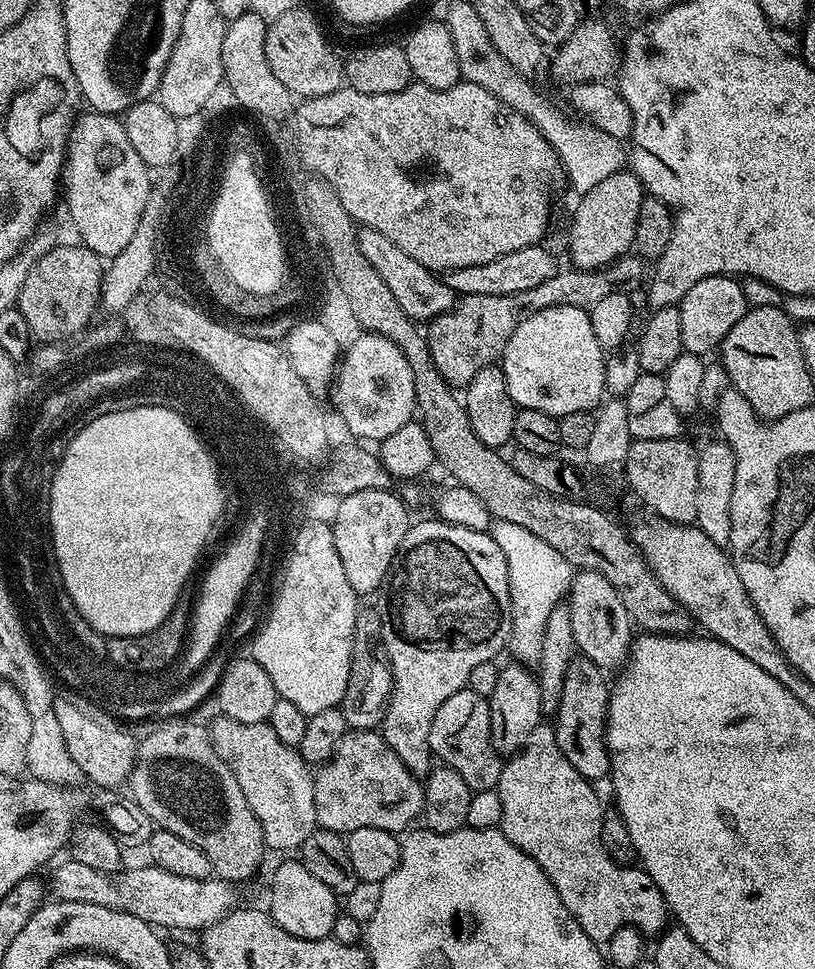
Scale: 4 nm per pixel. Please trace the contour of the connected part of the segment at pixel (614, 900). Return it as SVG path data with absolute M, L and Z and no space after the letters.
M541 722L534 734L530 734L530 742L514 756L507 757L500 769L500 777L495 786L495 792L502 798L502 818L499 829L550 878L550 882L558 890L558 898L570 910L570 914L586 930L591 940L607 942L614 930L636 928L645 937L656 938L664 931L670 920L668 904L664 901L662 890L640 866L625 866L616 864L606 854L606 846L602 846L602 818L606 811L605 805L600 805L593 785L562 754L558 746L556 729L551 723Z

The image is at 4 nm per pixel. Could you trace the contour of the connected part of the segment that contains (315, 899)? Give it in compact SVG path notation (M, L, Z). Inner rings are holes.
M284 858L280 865L272 872L272 889L268 892L267 911L272 921L286 934L294 934L298 938L307 940L322 940L332 935L332 927L338 915L338 898L299 859Z

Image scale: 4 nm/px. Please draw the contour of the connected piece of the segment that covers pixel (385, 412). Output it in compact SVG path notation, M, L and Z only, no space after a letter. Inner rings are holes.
M360 334L352 345L343 349L330 388L332 404L340 420L364 440L385 440L394 430L402 430L417 411L414 374L410 362L396 343L379 334Z

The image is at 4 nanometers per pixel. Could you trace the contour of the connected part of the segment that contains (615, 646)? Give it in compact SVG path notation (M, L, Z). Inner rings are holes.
M580 570L573 575L572 585L568 587L566 606L570 610L577 653L590 658L590 662L602 670L623 669L630 656L634 625L626 606L622 606L622 598L618 598L618 590L614 590L602 574Z

